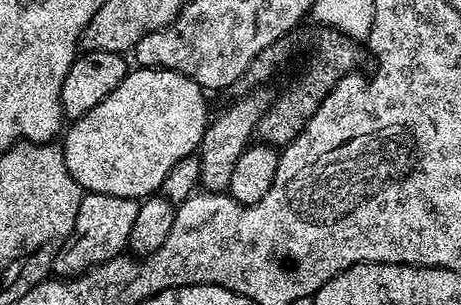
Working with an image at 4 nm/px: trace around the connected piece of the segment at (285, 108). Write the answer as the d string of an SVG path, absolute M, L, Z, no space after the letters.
M318 28L318 31L310 38L310 59L306 62L306 67L302 70L298 82L294 82L278 99L274 102L274 107L267 109L258 121L256 134L263 143L275 148L284 148L301 130L306 126L306 121L316 112L316 108L326 99L326 94L338 83L340 79L348 74L353 74L359 69L362 62L362 50L359 39L349 38L340 30L329 28Z

